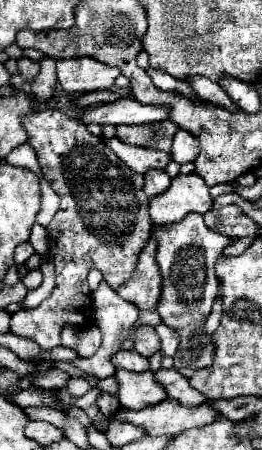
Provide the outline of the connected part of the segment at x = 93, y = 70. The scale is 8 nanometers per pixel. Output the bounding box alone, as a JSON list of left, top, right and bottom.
[56,57,120,95]

